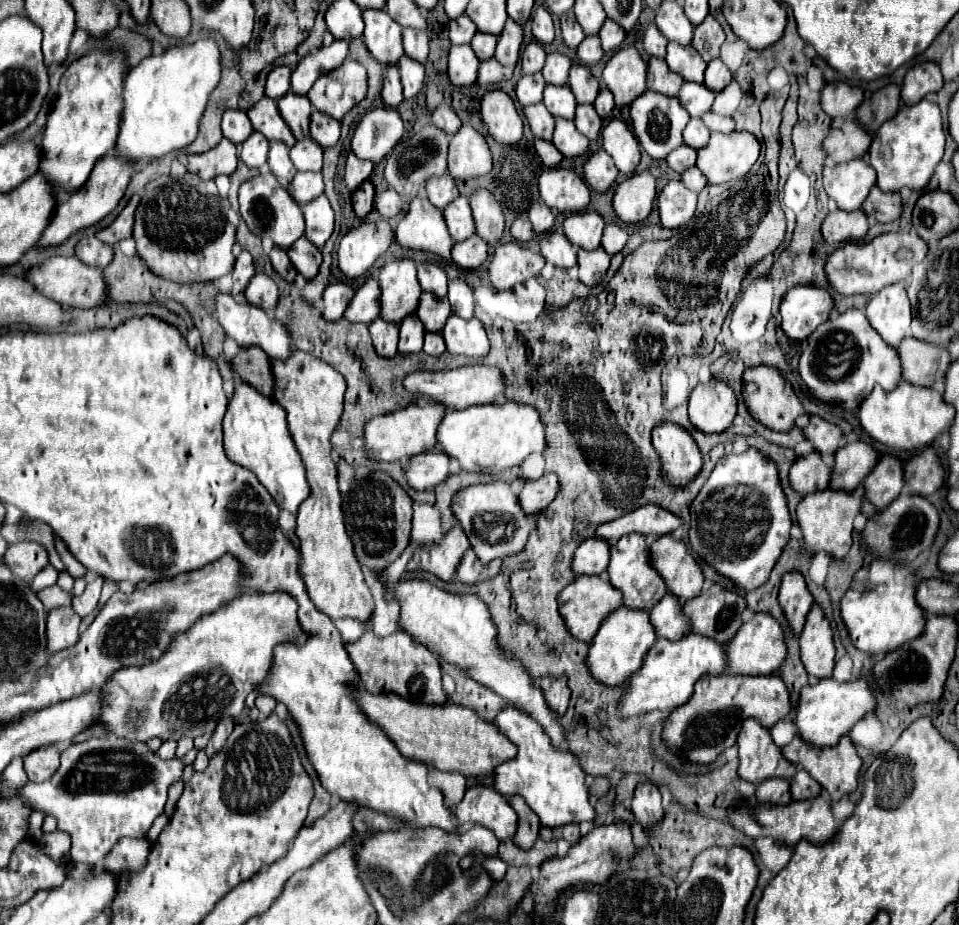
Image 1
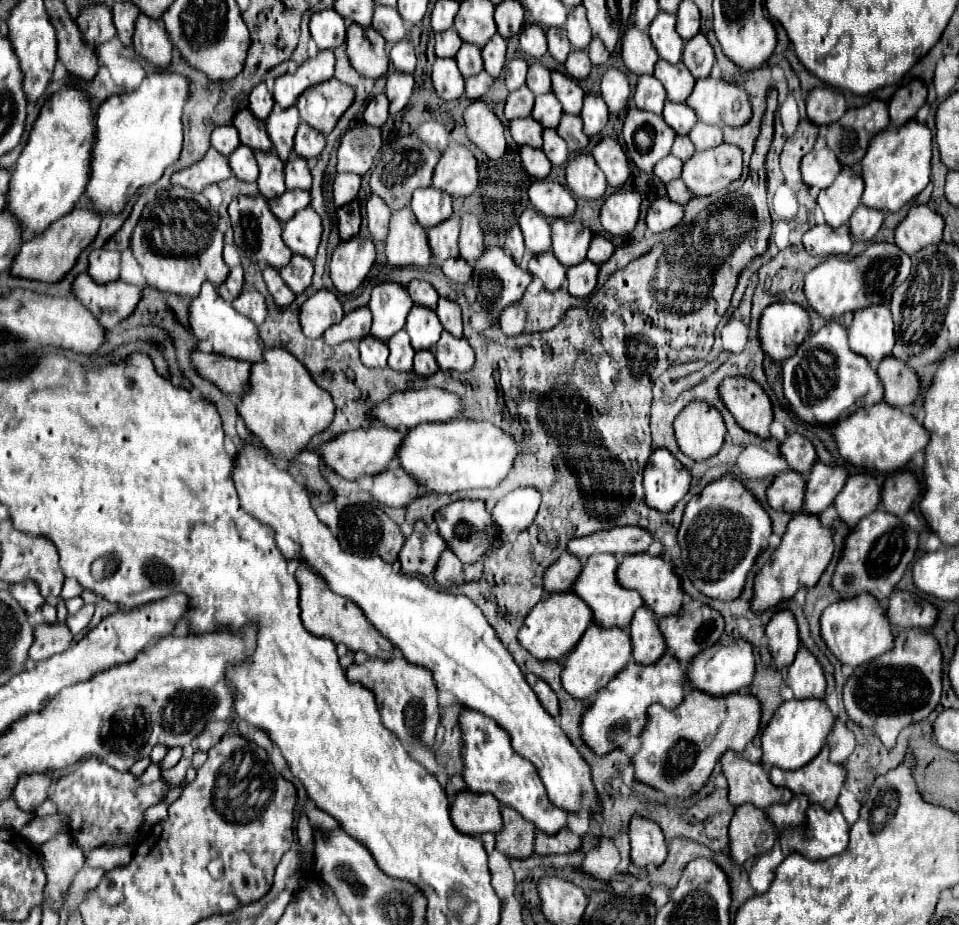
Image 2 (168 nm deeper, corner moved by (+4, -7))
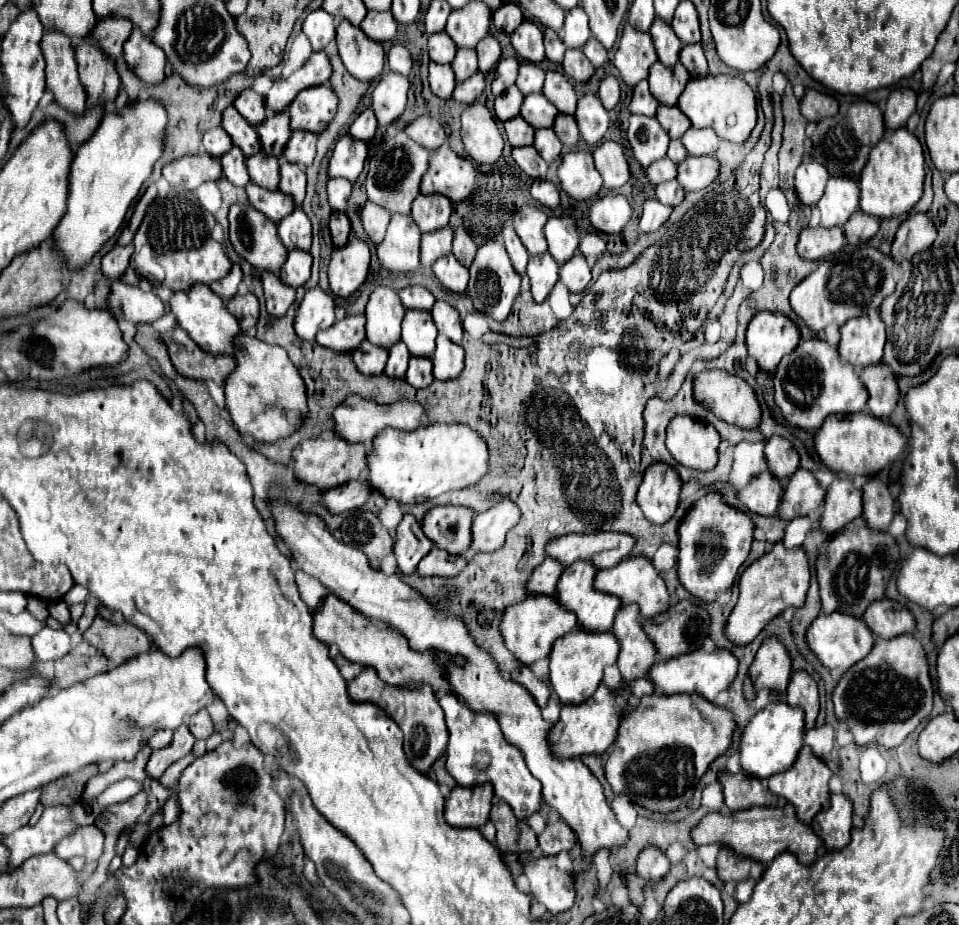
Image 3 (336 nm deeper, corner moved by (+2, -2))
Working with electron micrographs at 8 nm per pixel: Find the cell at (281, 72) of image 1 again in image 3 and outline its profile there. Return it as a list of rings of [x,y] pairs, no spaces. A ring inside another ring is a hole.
[[[246,88],[242,90],[236,100],[234,100],[234,108],[252,124],[256,126],[258,122],[264,120],[264,114],[266,114],[266,108],[262,106],[262,96],[256,94],[254,90]]]

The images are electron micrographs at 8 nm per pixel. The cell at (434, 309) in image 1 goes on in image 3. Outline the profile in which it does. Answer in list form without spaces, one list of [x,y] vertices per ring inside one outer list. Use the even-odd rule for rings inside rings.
[[[408,310],[402,320],[402,342],[408,346],[410,354],[416,358],[430,358],[434,354],[436,326],[428,312]]]

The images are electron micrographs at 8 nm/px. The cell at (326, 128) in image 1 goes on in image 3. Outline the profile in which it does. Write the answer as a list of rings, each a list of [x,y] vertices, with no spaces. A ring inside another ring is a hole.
[[[302,130],[292,132],[290,140],[284,146],[284,158],[298,166],[310,166],[316,154],[316,140],[316,134],[306,134]]]

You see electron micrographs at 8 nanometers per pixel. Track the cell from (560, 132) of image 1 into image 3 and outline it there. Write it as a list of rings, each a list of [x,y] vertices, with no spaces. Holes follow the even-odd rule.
[[[538,128],[534,132],[534,148],[538,150],[538,154],[548,164],[552,164],[560,156],[560,152],[562,152],[562,144],[556,138],[556,134],[554,134],[552,128]]]

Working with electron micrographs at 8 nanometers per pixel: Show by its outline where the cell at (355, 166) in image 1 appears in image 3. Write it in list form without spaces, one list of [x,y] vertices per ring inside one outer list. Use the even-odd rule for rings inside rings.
[[[332,178],[332,180],[328,180],[326,190],[328,190],[328,202],[330,202],[332,210],[344,212],[346,210],[346,202],[350,198],[352,184],[346,182],[344,178]]]

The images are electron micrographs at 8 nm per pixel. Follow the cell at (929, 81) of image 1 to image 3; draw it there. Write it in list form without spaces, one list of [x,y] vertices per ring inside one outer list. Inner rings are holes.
[[[896,88],[888,96],[884,110],[884,126],[888,130],[896,130],[906,126],[908,118],[916,110],[916,92],[910,88]]]

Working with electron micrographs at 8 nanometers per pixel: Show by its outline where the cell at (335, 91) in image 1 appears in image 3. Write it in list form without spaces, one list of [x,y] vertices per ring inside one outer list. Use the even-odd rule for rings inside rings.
[[[328,84],[314,86],[314,90],[302,90],[288,108],[290,128],[320,134],[334,118],[334,110],[336,98]]]

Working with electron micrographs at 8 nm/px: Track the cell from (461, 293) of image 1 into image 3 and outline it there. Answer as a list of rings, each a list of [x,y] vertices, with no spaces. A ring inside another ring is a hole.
[[[436,300],[436,304],[434,304],[430,314],[432,314],[432,320],[434,320],[434,324],[436,324],[440,334],[444,334],[446,338],[450,338],[456,344],[462,342],[460,314],[450,304],[446,304],[444,300]]]

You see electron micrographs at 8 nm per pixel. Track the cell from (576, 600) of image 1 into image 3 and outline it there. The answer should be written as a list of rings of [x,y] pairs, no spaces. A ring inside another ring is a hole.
[[[528,596],[526,600],[508,606],[502,614],[502,620],[498,624],[498,630],[504,638],[506,648],[524,664],[530,666],[536,660],[548,658],[552,644],[562,638],[564,634],[572,632],[576,628],[576,618],[574,614],[570,614],[568,610],[558,608],[558,602],[554,602],[554,598],[546,598],[546,596]]]

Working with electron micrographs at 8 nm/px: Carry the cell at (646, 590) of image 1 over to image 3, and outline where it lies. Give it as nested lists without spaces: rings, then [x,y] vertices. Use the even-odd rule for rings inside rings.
[[[574,562],[574,566],[566,566],[558,584],[556,584],[554,598],[558,598],[558,604],[562,608],[576,614],[576,618],[578,618],[576,628],[578,630],[582,628],[586,632],[608,632],[610,626],[614,624],[614,614],[618,612],[620,602],[618,602],[618,598],[614,598],[610,594],[596,592],[592,588],[594,574],[596,574],[596,570],[594,570],[594,566],[588,566],[588,562]]]

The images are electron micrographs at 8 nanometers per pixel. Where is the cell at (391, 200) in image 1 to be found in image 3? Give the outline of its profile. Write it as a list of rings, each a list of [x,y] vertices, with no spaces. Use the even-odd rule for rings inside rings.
[[[366,202],[364,208],[360,210],[360,218],[362,218],[362,226],[364,226],[364,232],[368,234],[368,238],[374,244],[380,244],[386,228],[388,228],[390,214],[386,214],[386,210],[382,210],[382,206],[374,206],[372,202]]]

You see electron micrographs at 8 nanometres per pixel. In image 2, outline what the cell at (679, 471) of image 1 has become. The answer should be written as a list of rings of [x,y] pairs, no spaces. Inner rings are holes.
[[[658,447],[644,469],[644,501],[668,513],[690,491],[690,481],[690,471],[666,447]]]

